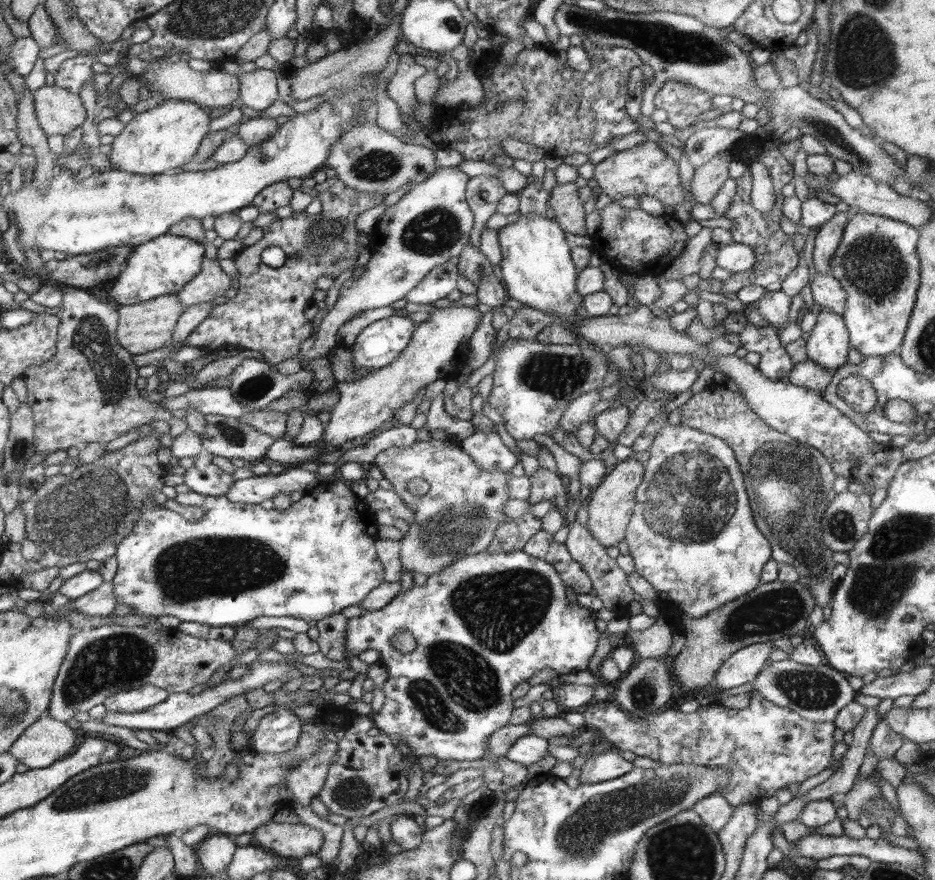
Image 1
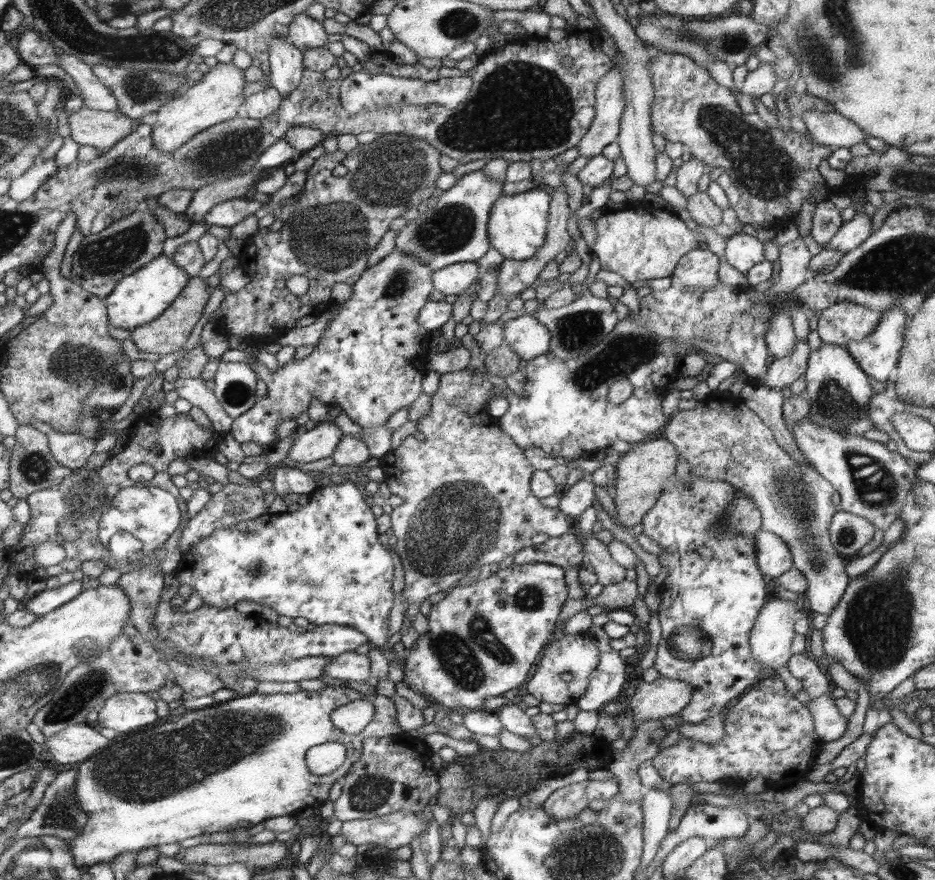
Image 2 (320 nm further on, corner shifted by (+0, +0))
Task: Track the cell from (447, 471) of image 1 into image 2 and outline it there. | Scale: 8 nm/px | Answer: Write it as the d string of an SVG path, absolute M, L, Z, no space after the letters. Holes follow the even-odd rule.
M465 370L441 375L438 390L432 394L430 400L432 402L430 412L417 421L416 434L407 436L398 448L390 450L388 455L380 458L378 466L383 470L383 482L388 485L392 495L404 499L404 503L397 508L388 509L390 518L392 518L392 530L394 536L398 539L394 551L399 555L405 574L405 590L396 597L396 601L401 603L423 602L431 594L456 586L474 568L500 563L506 557L530 547L532 537L540 532L547 534L549 537L560 537L574 531L574 524L568 522L569 518L562 514L558 508L544 506L540 499L532 494L530 484L535 469L524 456L525 450L520 448L514 442L514 439L500 428L499 418L490 416L487 411L487 402L491 398L491 392L495 390L495 386L490 382L488 375L488 372L476 374Z

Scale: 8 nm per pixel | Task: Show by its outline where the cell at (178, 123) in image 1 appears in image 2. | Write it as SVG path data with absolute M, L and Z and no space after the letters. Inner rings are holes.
M233 63L216 64L192 88L167 102L156 114L148 116L148 121L154 132L152 135L154 146L162 152L178 150L199 132L243 113L243 107L246 103L246 98L243 96L246 85L244 72L240 68L236 68Z

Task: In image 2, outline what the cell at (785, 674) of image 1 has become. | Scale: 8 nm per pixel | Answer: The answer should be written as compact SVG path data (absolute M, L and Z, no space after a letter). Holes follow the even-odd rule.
M830 691L822 696L811 698L809 709L812 711L815 731L818 738L825 742L838 740L846 732L847 718L836 708L835 700Z

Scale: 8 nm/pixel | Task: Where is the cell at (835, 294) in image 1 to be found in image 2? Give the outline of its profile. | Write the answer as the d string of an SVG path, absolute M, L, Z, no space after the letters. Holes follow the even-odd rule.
M839 302L819 315L816 328L822 342L846 346L850 340L862 340L877 328L883 311L854 302Z

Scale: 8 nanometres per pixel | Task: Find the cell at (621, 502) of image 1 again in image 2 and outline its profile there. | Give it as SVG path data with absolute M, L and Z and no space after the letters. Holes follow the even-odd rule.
M656 438L644 444L633 443L628 453L619 458L614 464L615 479L611 485L616 490L613 499L621 526L631 530L641 523L658 501L668 480L673 478L679 457L677 448L668 439Z

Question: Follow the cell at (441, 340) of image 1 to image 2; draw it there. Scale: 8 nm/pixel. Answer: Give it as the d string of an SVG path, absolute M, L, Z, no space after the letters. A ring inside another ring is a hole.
M327 420L322 421L313 429L298 435L287 457L294 462L314 462L320 458L328 458L337 450L342 435L343 432L337 424Z

